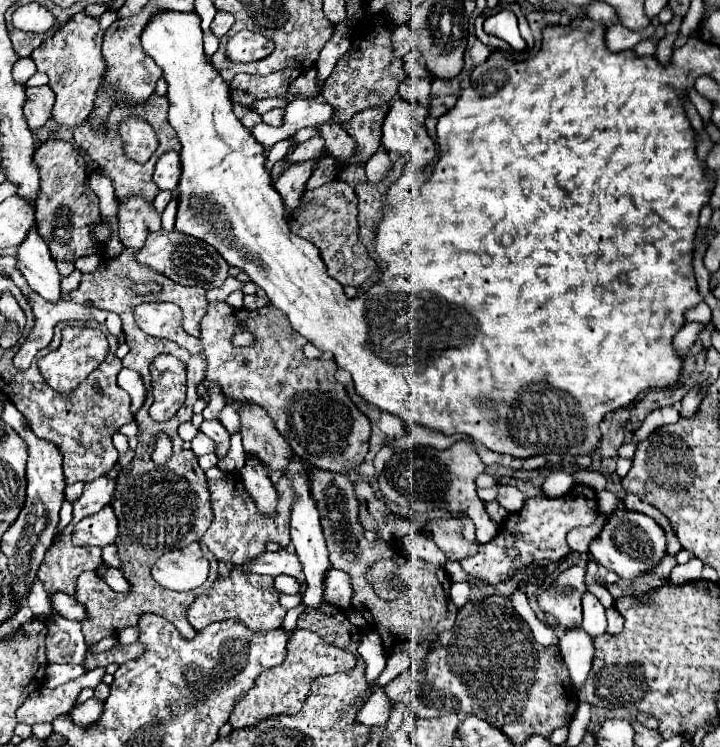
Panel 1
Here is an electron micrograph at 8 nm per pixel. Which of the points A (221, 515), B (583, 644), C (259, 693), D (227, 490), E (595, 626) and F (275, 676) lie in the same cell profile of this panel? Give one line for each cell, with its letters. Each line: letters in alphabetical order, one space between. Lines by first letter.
A D
B
C F
E

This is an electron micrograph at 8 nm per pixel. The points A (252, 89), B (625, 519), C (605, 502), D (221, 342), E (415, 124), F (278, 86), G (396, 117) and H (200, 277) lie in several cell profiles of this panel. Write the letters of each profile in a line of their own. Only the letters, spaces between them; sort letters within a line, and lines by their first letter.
A F
B
C
D
E G
H

